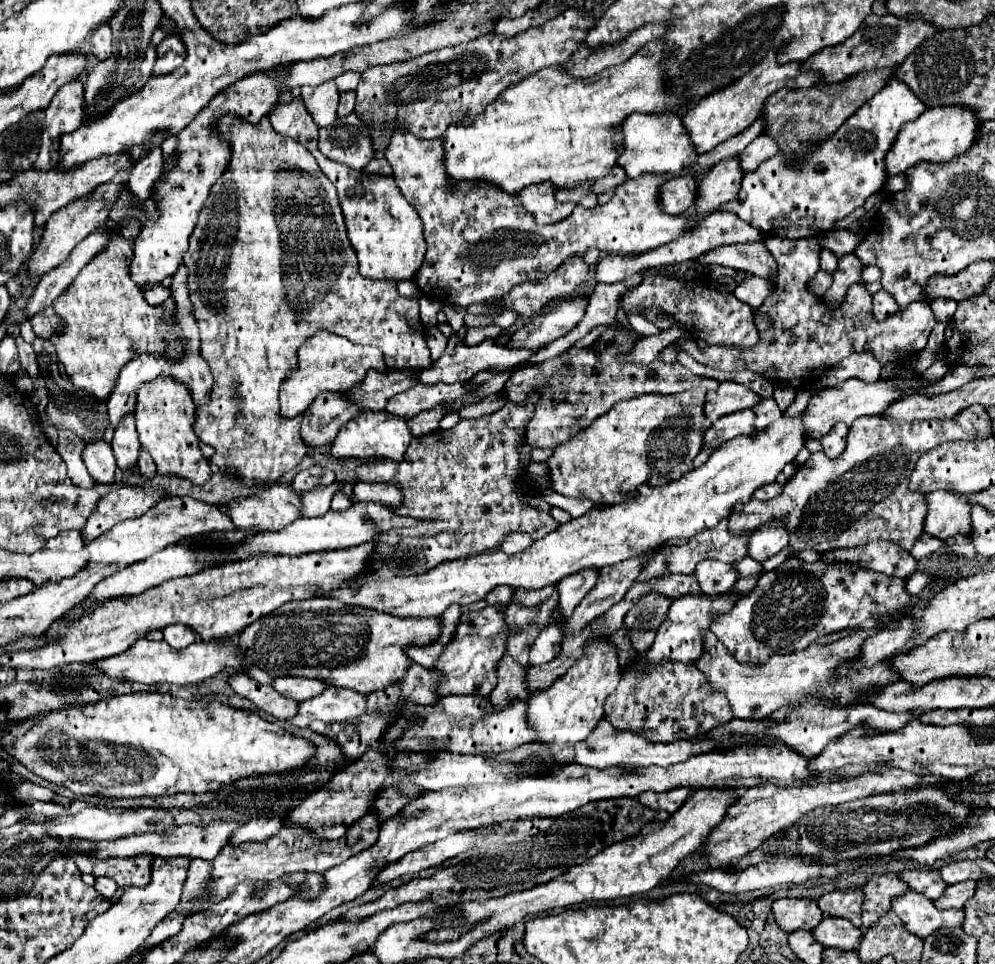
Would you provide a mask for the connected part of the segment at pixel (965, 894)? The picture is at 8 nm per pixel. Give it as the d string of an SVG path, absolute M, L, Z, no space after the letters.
M962 881L956 885L948 885L948 889L944 891L944 895L940 899L934 901L934 905L938 909L964 909L964 903L974 895L976 891L976 883L972 881Z

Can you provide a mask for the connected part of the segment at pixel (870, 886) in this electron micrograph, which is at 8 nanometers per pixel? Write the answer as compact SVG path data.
M872 875L864 885L864 903L862 903L862 927L868 929L880 915L886 915L892 905L892 897L904 895L908 885L898 879L898 875Z

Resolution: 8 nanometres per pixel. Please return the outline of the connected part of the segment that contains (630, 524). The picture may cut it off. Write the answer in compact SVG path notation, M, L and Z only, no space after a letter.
M804 415L782 417L780 421L758 431L756 435L736 437L736 439L732 439L732 443L724 443L724 447L718 447L702 467L684 473L676 481L670 481L662 487L648 487L648 483L646 483L644 487L638 489L638 497L634 501L610 505L606 509L592 509L578 519L570 519L568 523L560 525L560 529L552 531L544 539L534 541L532 547L528 547L528 551L520 551L516 555L506 555L500 549L486 551L486 553L470 555L464 559L444 561L444 563L436 565L434 569L430 569L428 573L422 573L418 577L394 577L392 581L366 581L360 585L358 591L352 591L350 587L334 589L330 593L330 597L340 599L348 605L372 607L376 611L384 611L384 613L392 613L392 615L428 617L428 615L442 615L454 603L470 605L474 601L480 601L498 585L510 585L514 589L526 589L526 591L542 589L546 585L560 583L560 579L580 573L584 569L602 569L606 565L630 559L632 555L644 555L648 549L658 547L664 541L688 539L688 537L694 537L704 527L714 527L720 519L724 519L732 513L732 507L736 503L746 503L756 489L760 489L768 483L774 483L778 473L784 469L784 465L792 463L796 459L798 451L804 449L806 441L808 441L808 431L804 427Z

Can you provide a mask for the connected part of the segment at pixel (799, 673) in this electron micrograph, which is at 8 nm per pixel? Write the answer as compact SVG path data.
M864 625L856 633L830 643L830 645L810 645L802 651L794 651L790 655L772 655L766 663L750 665L750 663L738 663L736 657L712 635L712 631L704 631L704 655L696 659L696 667L704 673L708 679L708 685L712 691L720 691L726 695L732 707L732 715L738 719L764 719L770 717L776 709L784 707L786 703L798 699L804 693L814 691L818 683L824 683L830 675L836 673L836 669L858 655L862 641L872 633L872 627Z

